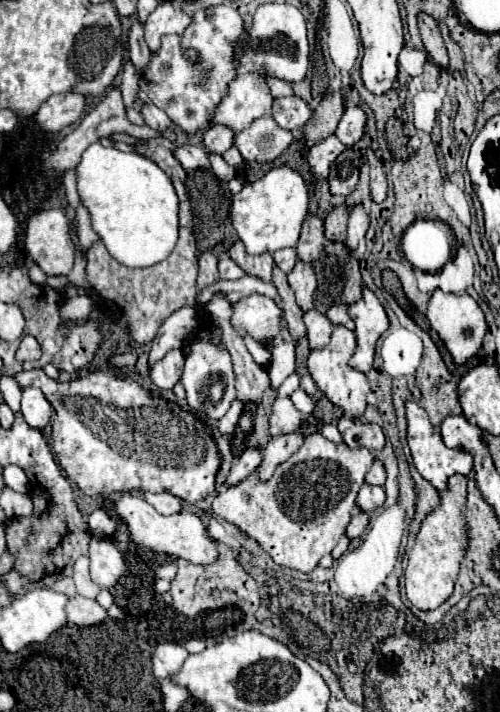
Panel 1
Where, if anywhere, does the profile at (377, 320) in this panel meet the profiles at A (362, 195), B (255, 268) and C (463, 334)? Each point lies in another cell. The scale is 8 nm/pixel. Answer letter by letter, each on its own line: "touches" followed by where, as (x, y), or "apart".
A: apart
B: apart
C: apart

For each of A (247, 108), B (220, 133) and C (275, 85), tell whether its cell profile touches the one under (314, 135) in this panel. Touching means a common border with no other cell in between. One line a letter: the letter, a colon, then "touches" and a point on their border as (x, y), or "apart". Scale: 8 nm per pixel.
A: apart
B: apart
C: apart

